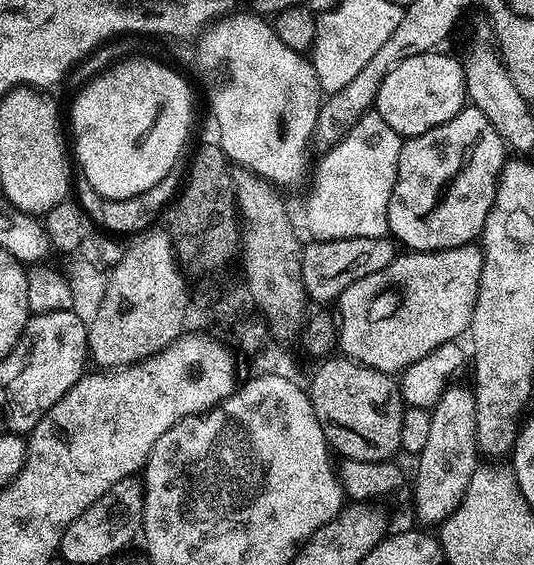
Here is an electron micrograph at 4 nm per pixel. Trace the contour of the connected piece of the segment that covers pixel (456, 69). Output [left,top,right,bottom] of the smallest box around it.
[374,52,466,139]

